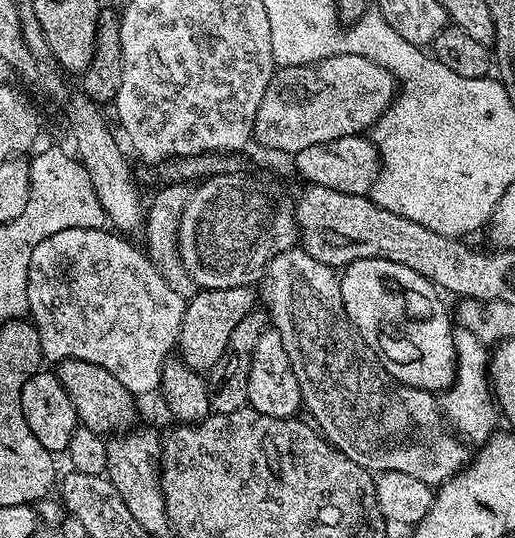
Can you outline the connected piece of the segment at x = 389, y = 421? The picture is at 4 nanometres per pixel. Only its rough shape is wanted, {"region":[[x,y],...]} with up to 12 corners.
{"region":[[279,253],[259,299],[304,410],[372,473],[446,483],[471,451],[391,377],[334,268]]}

